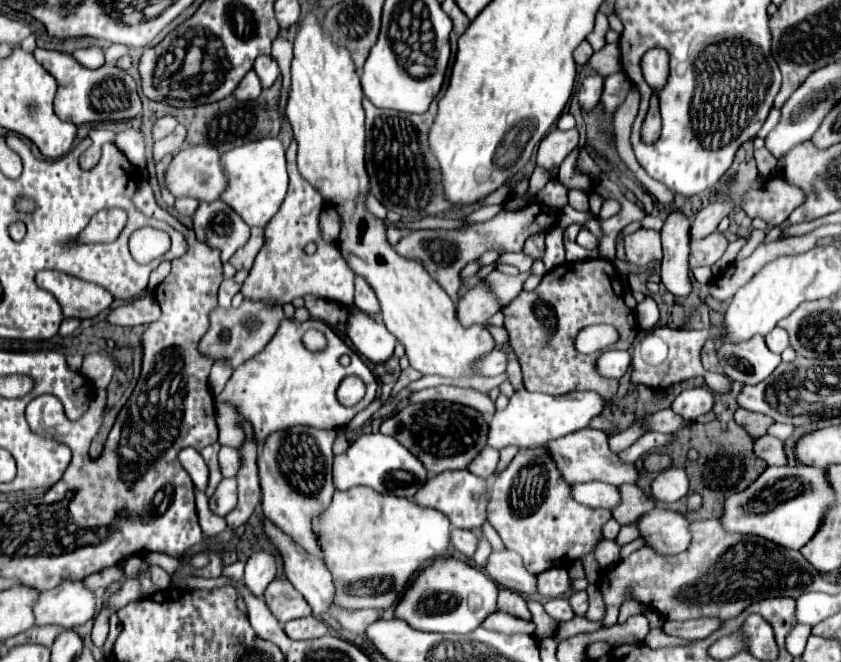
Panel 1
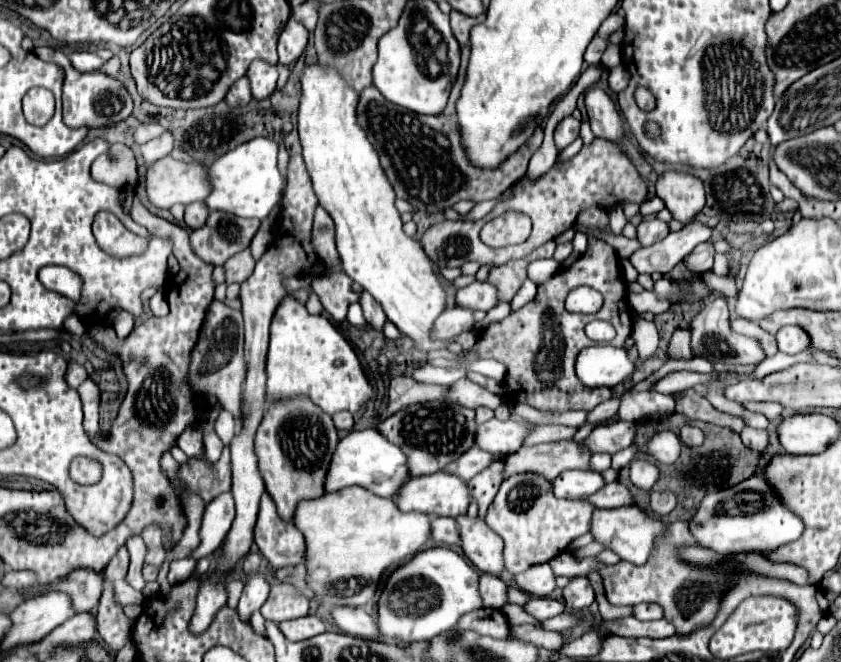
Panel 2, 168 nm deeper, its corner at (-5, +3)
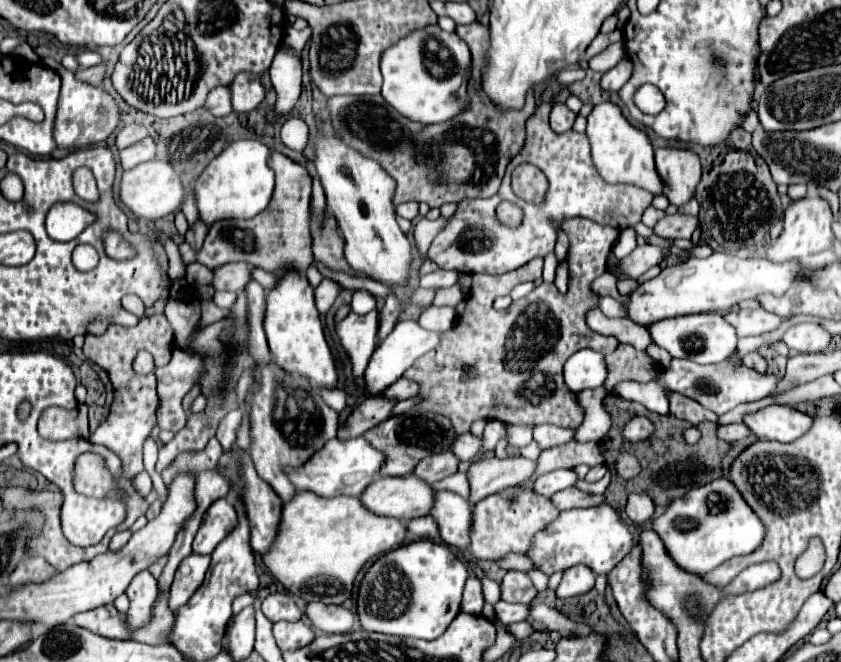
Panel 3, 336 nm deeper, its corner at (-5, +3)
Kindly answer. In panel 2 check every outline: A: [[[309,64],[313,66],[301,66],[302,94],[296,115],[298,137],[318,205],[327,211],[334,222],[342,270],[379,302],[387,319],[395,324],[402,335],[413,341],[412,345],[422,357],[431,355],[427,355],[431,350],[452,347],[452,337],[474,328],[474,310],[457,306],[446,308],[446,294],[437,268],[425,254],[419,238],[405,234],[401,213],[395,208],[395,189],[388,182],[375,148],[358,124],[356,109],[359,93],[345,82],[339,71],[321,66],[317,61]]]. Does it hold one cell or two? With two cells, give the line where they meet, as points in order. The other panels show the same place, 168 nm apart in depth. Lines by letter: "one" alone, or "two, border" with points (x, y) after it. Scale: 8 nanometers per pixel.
A: two, border (446, 309), (434, 320), (429, 330), (429, 336), (432, 339), (450, 340)

